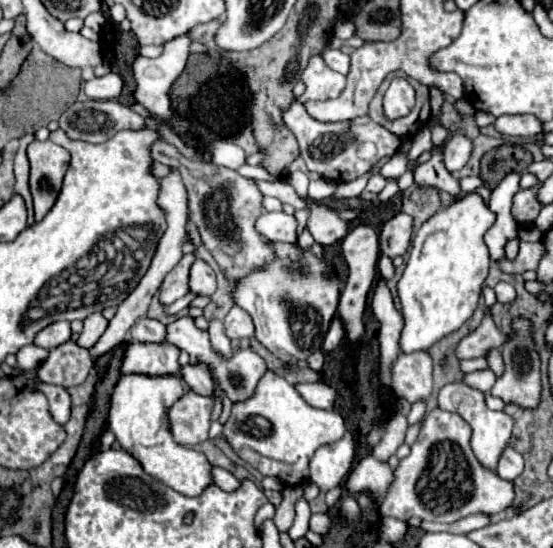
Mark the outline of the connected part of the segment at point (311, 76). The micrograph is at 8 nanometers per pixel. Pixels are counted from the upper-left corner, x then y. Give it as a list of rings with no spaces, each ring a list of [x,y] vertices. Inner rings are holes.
[[[313,56],[309,60],[309,66],[301,74],[301,80],[305,82],[305,92],[309,92],[309,100],[329,100],[337,98],[345,88],[345,76],[327,68],[321,56]]]

